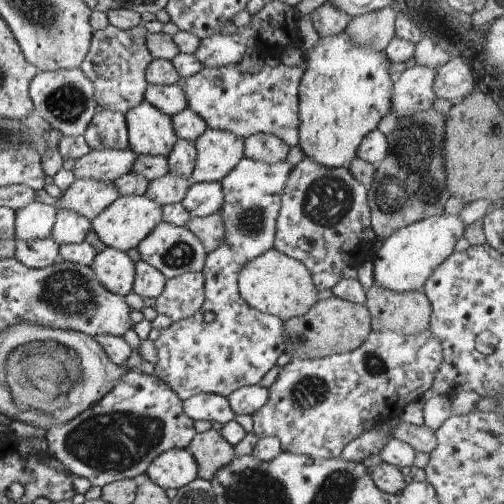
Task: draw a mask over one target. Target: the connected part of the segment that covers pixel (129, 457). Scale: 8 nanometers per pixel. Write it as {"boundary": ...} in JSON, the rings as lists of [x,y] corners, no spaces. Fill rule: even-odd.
{"boundary":[[[134,370],[125,371],[114,388],[107,392],[96,404],[89,406],[70,420],[60,420],[47,430],[45,439],[50,456],[58,459],[65,468],[78,477],[90,481],[92,487],[133,479],[144,474],[148,465],[164,451],[171,448],[186,449],[194,435],[199,431],[198,422],[185,415],[183,400],[156,375],[148,376]]]}

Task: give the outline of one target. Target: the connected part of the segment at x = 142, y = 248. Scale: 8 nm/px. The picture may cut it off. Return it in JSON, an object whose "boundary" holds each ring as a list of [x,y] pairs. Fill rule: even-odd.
{"boundary":[[[160,221],[148,236],[137,244],[141,259],[157,268],[167,279],[180,276],[187,272],[203,272],[207,255],[200,239],[188,228]]]}

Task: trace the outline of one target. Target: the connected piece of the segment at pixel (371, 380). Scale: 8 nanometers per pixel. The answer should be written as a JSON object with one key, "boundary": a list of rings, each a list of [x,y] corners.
{"boundary":[[[431,330],[421,332],[415,335],[401,335],[394,331],[372,331],[368,338],[357,349],[348,352],[342,352],[340,354],[330,355],[328,357],[320,357],[315,359],[301,359],[298,357],[292,357],[290,361],[284,365],[276,380],[269,387],[269,397],[266,404],[260,408],[259,411],[253,412],[253,433],[259,438],[276,437],[281,442],[281,447],[284,451],[288,451],[297,455],[308,455],[314,459],[333,459],[341,456],[344,447],[352,442],[355,438],[358,438],[365,430],[367,420],[382,420],[386,416],[391,416],[398,411],[402,412],[402,406],[407,406],[408,403],[422,398],[424,392],[431,388],[433,380],[443,359],[443,348],[441,342],[431,333]]]}

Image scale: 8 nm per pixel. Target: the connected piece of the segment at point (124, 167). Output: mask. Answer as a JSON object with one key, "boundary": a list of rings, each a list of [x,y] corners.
{"boundary":[[[129,148],[101,151],[92,149],[88,154],[76,159],[71,170],[76,179],[113,182],[131,170],[136,155]]]}

